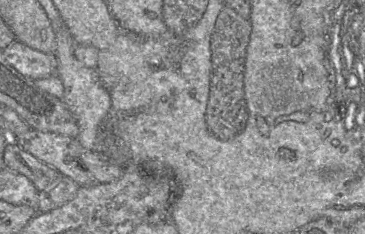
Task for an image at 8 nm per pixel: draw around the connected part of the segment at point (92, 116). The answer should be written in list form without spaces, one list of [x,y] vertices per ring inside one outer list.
[[[64,25],[56,35],[55,57],[57,60],[57,75],[60,78],[64,94],[62,100],[77,120],[79,134],[77,140],[87,150],[100,152],[103,123],[111,108],[111,99],[103,87],[97,70],[86,67],[75,56],[75,42]]]

